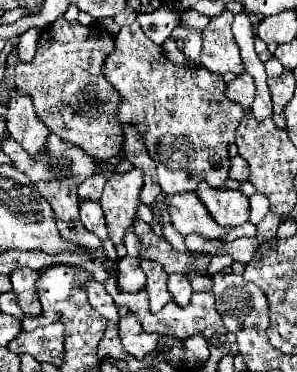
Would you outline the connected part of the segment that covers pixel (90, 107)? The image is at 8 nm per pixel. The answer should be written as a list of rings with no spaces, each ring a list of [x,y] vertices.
[[[62,16],[42,30],[40,46],[32,62],[18,62],[16,64],[16,88],[24,94],[30,94],[36,116],[62,140],[74,142],[82,146],[94,158],[110,158],[122,148],[122,128],[116,120],[116,106],[118,106],[118,92],[106,82],[102,74],[102,62],[106,54],[114,50],[114,38],[102,26],[80,26],[78,22],[68,22]]]

